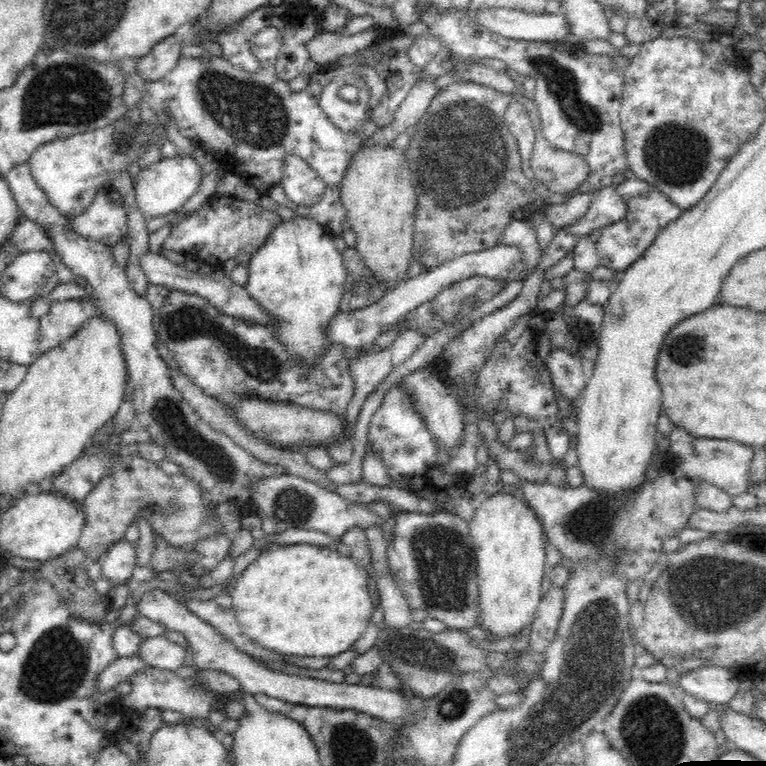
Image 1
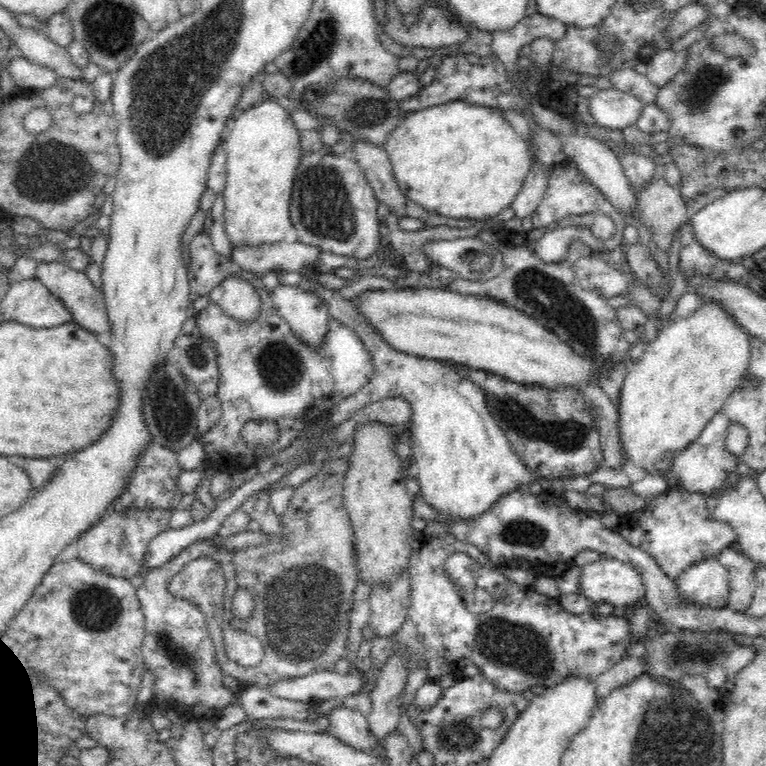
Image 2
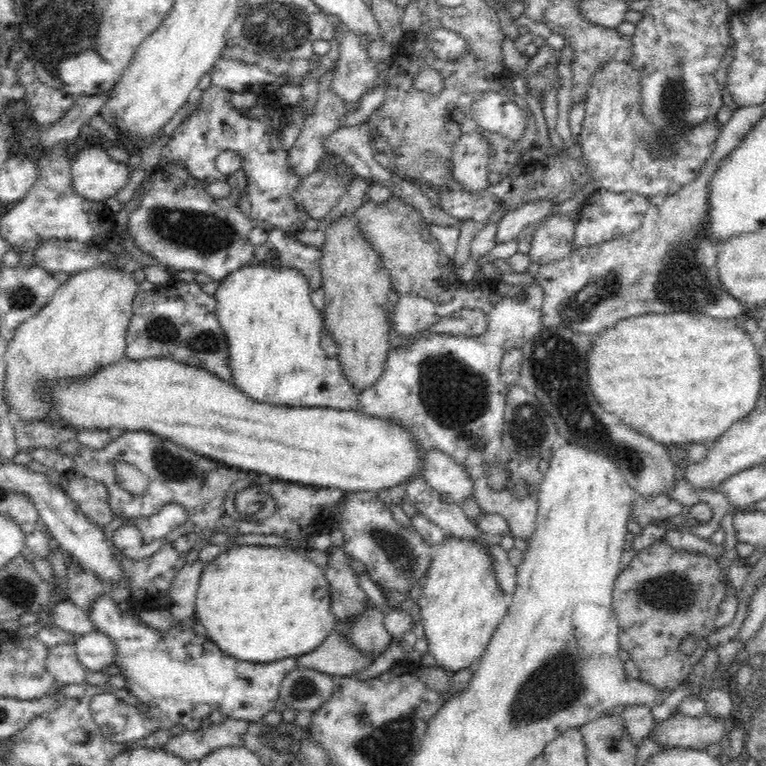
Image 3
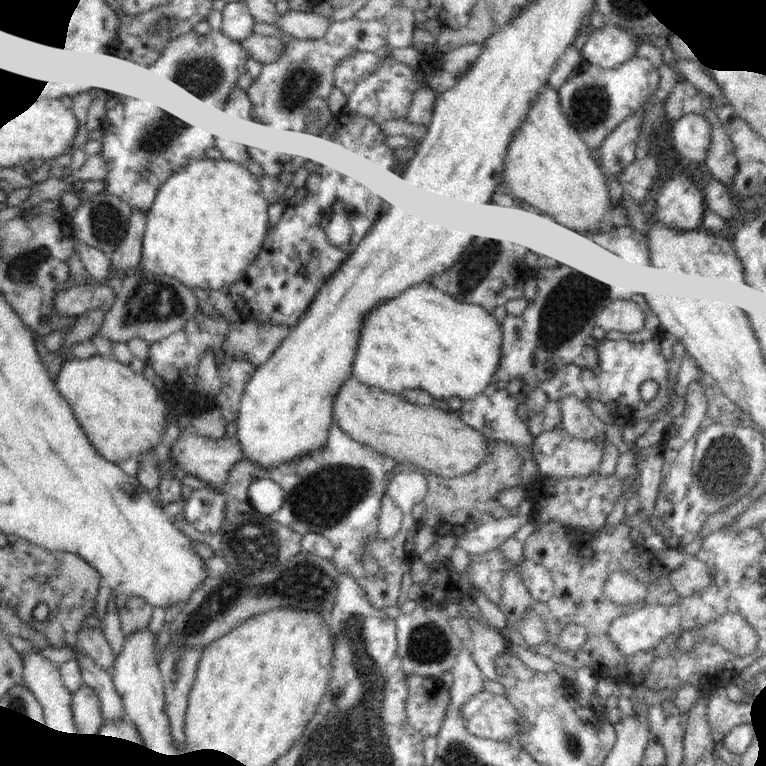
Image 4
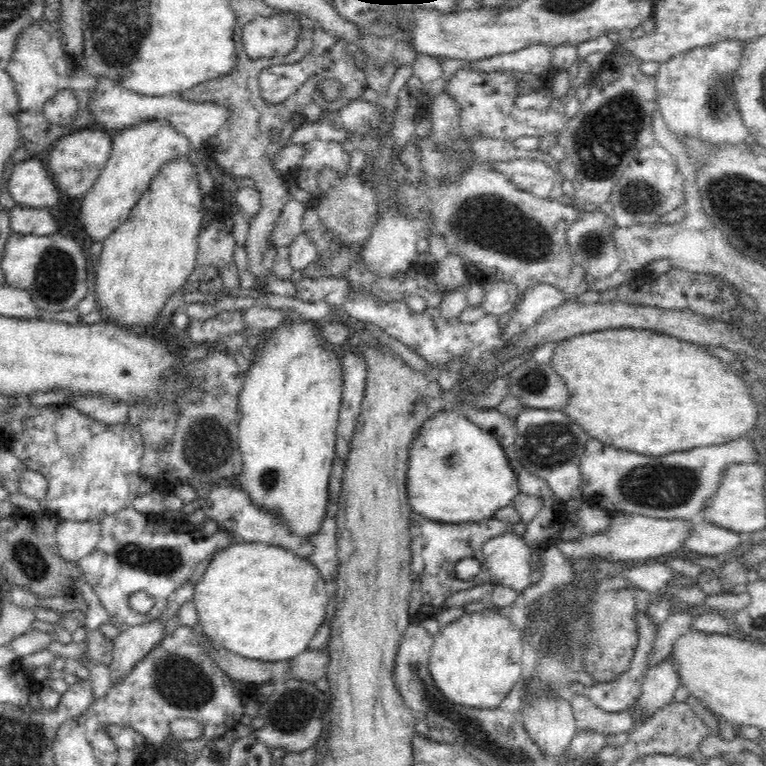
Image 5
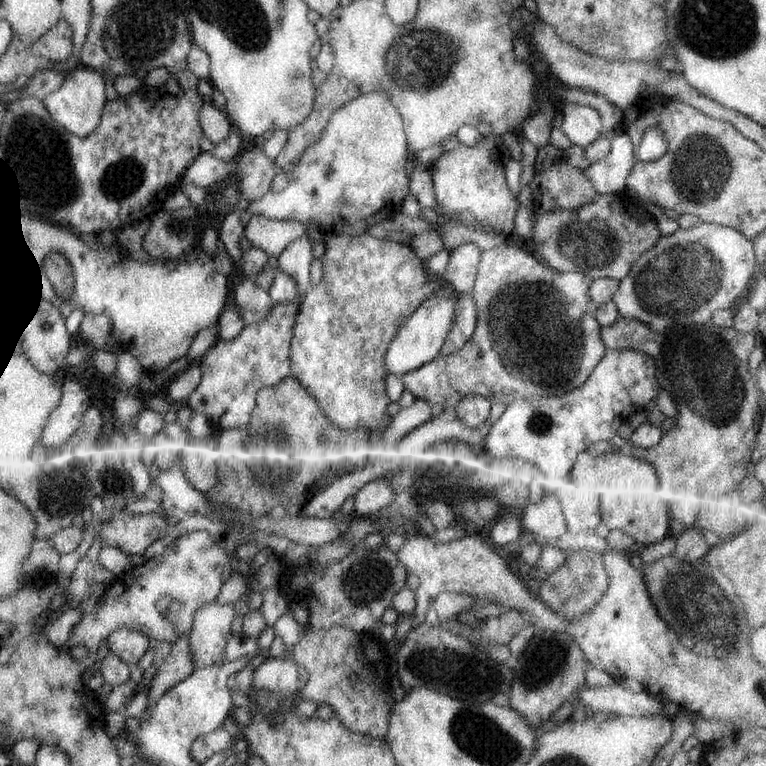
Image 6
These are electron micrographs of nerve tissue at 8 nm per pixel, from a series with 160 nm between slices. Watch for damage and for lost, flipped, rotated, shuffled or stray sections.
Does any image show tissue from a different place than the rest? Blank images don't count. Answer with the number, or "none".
6

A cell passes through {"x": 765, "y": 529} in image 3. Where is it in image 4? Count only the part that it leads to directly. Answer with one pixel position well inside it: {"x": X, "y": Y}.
{"x": 87, "y": 721}

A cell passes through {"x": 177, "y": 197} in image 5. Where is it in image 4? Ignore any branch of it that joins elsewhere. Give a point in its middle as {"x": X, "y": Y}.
{"x": 547, "y": 166}

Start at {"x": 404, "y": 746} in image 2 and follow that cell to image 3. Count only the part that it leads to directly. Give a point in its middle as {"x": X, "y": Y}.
{"x": 356, "y": 74}

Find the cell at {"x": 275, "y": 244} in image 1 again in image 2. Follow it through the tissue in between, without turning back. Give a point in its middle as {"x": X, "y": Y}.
{"x": 463, "y": 461}

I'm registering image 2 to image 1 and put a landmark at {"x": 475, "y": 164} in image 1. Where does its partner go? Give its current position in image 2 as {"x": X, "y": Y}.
{"x": 288, "y": 596}

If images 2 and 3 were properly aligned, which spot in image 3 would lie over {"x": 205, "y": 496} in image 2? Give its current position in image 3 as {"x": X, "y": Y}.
{"x": 523, "y": 270}

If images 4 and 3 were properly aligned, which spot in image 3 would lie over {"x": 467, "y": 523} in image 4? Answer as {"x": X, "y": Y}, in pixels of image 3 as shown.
{"x": 425, "y": 244}

